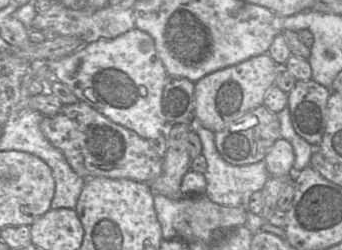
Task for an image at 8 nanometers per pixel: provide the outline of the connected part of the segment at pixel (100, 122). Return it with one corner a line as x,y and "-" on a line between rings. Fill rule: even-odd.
85,102
63,105
56,115
44,116
40,130
84,179
105,177
149,184
162,173
162,158
155,152
151,141
111,121

